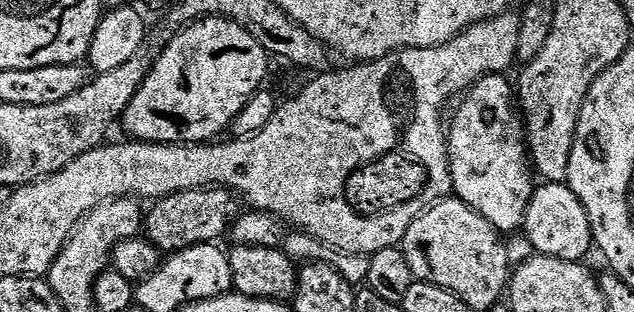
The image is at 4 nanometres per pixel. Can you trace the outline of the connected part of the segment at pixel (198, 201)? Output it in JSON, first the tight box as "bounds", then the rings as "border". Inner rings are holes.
{"bounds":[144,188,240,254],"border":[[[197,188],[187,192],[177,192],[171,196],[164,196],[153,205],[154,209],[149,209],[144,220],[144,228],[148,233],[148,239],[158,248],[162,254],[179,252],[185,248],[191,248],[197,244],[212,244],[221,241],[221,236],[225,237],[230,229],[234,227],[236,218],[240,215],[239,197],[228,188]]]}

